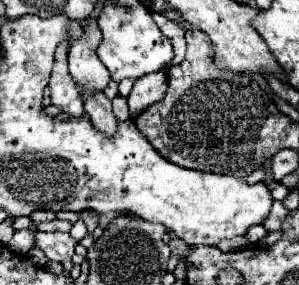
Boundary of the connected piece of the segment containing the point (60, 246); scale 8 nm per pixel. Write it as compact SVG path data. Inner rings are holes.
M38 232L36 234L36 246L50 258L56 262L64 262L68 258L74 256L74 246L78 242L70 236L70 234L62 234L62 232Z

